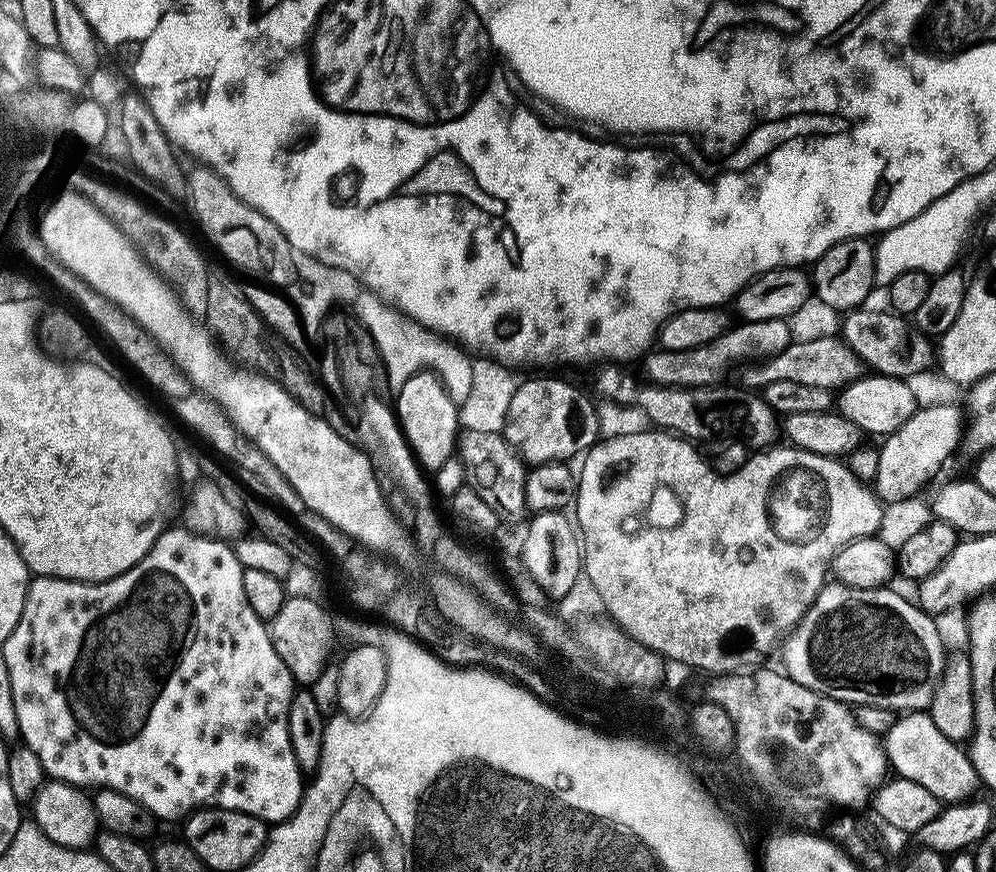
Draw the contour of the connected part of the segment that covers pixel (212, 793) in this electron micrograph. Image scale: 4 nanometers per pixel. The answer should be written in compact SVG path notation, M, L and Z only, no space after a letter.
M169 527L167 530L161 532L160 537L154 542L152 549L133 568L126 570L120 576L115 576L112 580L104 580L100 584L86 584L83 580L60 580L56 576L36 576L29 583L26 602L22 606L22 614L18 618L18 626L14 626L10 638L2 646L2 654L6 658L6 667L10 670L10 686L14 686L14 710L18 710L18 726L20 727L23 743L30 750L34 750L34 754L38 754L45 773L52 780L63 780L65 784L83 786L88 790L112 788L113 791L126 794L130 798L134 798L142 806L146 806L146 810L150 810L156 815L157 821L160 822L176 819L179 821L181 818L187 818L193 812L202 808L225 808L226 810L234 810L235 812L245 812L248 816L256 816L259 820L275 826L281 820L287 820L288 817L294 815L306 791L305 777L300 771L298 762L294 758L294 750L290 746L288 715L290 714L294 695L292 675L286 666L286 662L282 662L282 658L278 658L278 650L274 650L274 642L270 635L269 625L265 621L260 620L258 614L254 614L254 610L250 610L250 602L246 602L246 590L242 590L242 574L245 567L236 556L235 547L223 539L209 538L203 534L193 534L183 527L181 527L182 529L171 528Z

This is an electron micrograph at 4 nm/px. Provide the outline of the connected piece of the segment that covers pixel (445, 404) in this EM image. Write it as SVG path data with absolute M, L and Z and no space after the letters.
M430 371L419 372L395 393L394 411L404 439L421 469L435 474L445 462L453 459L458 448L456 412L458 405L452 401L444 383Z

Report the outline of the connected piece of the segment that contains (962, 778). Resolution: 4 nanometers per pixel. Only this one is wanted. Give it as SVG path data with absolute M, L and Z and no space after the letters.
M923 711L909 712L897 719L896 725L887 732L886 751L888 763L897 777L926 786L930 794L949 805L967 801L976 784L978 788L976 767L969 760L967 751L960 748L957 741L946 738Z

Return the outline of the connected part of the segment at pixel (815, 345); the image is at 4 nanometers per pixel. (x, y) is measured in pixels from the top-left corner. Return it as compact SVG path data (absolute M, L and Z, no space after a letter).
M830 336L812 342L791 343L777 356L771 356L768 361L759 366L749 367L747 372L746 384L752 390L762 390L770 382L782 382L783 380L802 382L805 386L822 387L829 390L843 390L849 384L853 384L865 376L866 365L848 343L836 336Z

